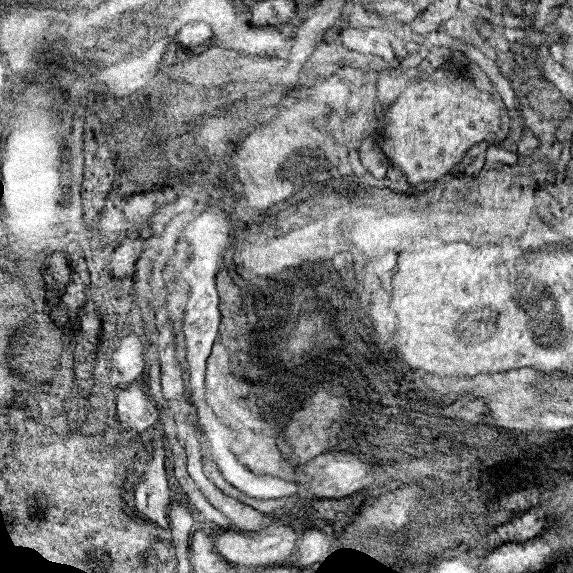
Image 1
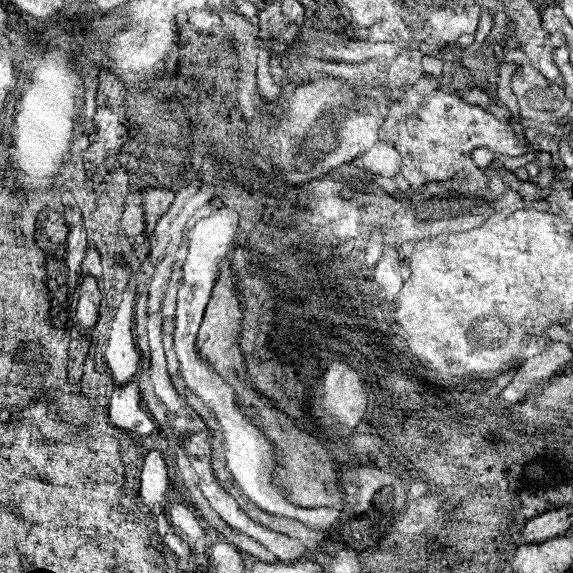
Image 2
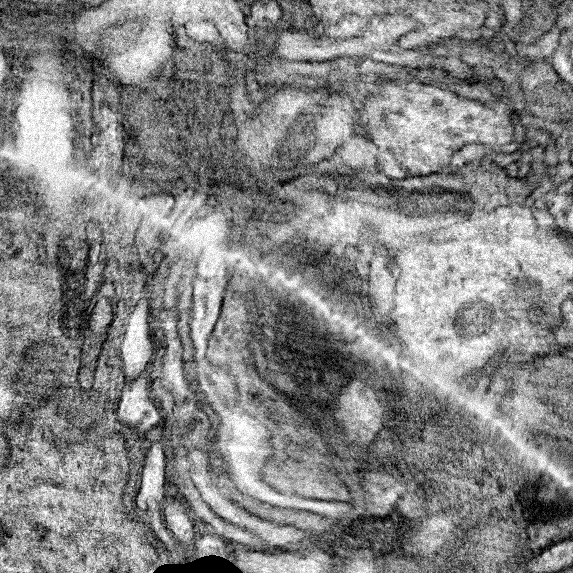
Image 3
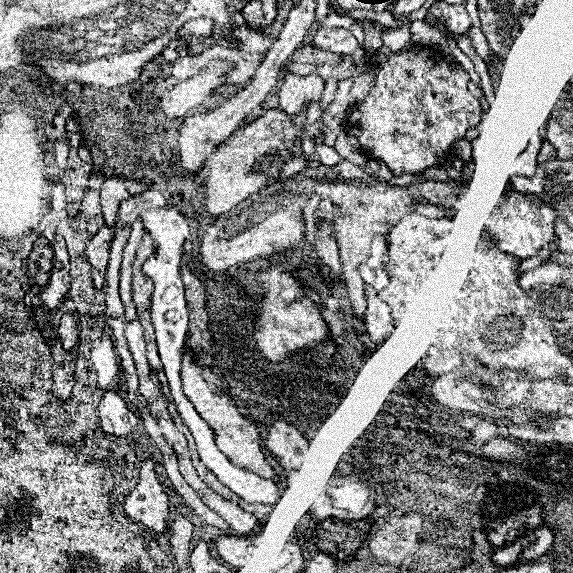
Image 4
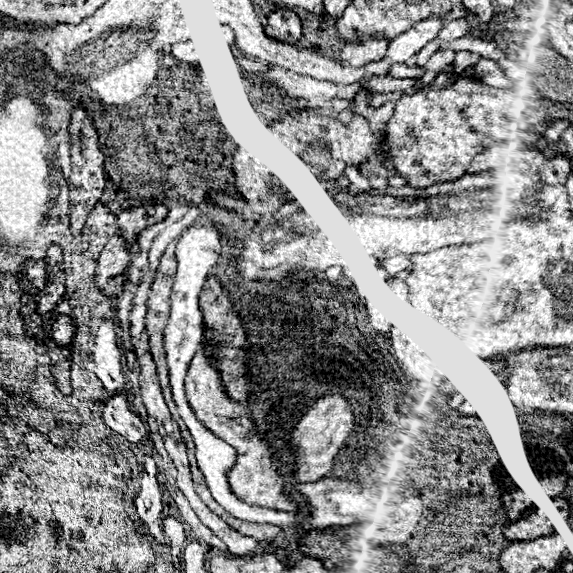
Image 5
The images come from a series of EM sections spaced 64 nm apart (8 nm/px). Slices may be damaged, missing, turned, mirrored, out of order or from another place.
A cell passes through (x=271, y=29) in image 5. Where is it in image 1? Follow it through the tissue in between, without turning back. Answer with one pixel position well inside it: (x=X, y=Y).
(x=275, y=11)

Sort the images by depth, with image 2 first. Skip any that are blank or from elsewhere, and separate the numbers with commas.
2, 3, 5, 1, 4

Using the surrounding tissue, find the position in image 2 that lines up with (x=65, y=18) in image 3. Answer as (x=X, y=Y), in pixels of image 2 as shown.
(x=73, y=31)

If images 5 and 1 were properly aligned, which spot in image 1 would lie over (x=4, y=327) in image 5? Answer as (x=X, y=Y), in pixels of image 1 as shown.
(x=31, y=316)

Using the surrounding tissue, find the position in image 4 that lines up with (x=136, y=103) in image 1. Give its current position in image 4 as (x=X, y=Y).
(x=126, y=95)

